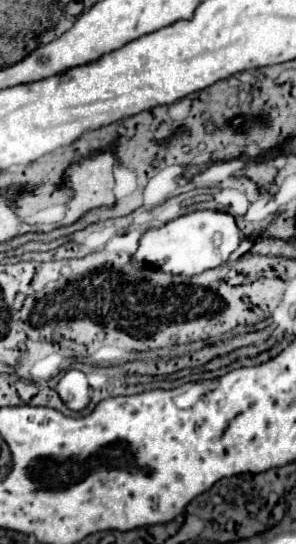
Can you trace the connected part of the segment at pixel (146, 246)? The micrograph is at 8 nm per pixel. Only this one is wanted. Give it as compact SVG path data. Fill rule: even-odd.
M194 211L182 215L160 229L148 229L138 239L138 249L132 255L134 263L144 263L152 269L162 269L170 275L198 275L206 269L220 267L228 255L240 245L240 231L228 213Z

